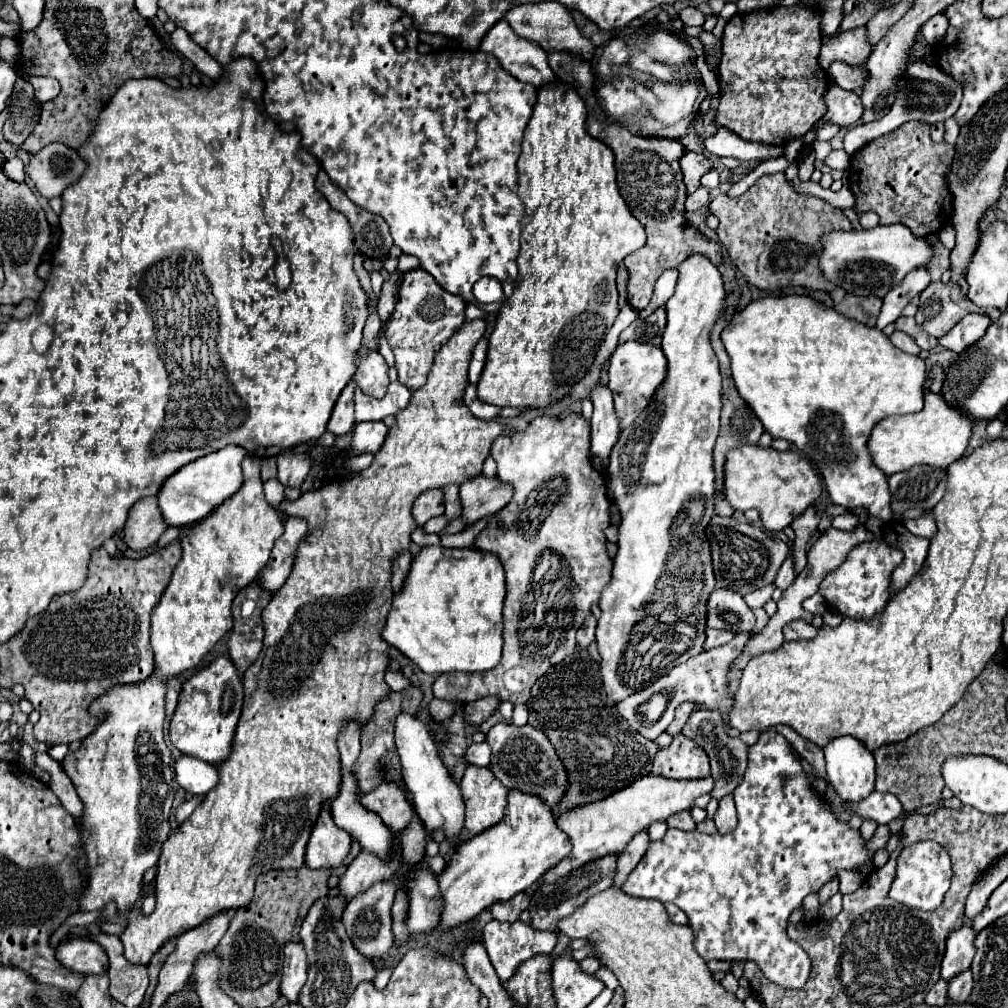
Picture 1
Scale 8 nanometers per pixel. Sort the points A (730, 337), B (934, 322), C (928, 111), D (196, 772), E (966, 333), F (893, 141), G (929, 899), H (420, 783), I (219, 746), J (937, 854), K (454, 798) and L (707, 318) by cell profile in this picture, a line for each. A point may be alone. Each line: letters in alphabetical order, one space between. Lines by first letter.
A
B
C
D
E
F
G J
H K
I
L

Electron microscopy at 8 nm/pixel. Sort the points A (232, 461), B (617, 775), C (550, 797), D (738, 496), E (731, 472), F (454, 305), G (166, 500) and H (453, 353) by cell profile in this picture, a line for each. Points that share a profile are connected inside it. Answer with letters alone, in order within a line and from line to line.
A G
B
C
D E
F
H

